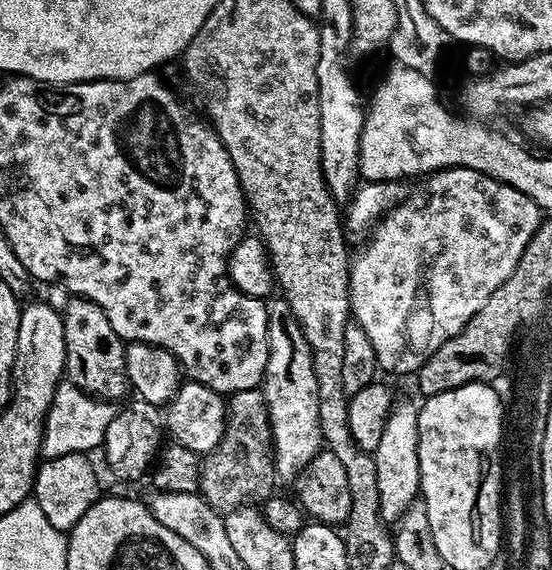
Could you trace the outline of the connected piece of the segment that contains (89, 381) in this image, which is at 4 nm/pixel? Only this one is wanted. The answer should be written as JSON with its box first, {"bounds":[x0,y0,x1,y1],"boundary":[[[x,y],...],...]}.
{"bounds":[62,296,131,402],"boundary":[[[76,296],[69,299],[68,306],[62,313],[62,323],[64,324],[65,375],[67,379],[86,394],[105,401],[118,402],[126,394],[129,395],[131,385],[127,376],[127,366],[124,364],[126,346],[124,340],[116,336],[115,329],[108,322],[108,316],[104,315],[103,310],[94,302]]]}

